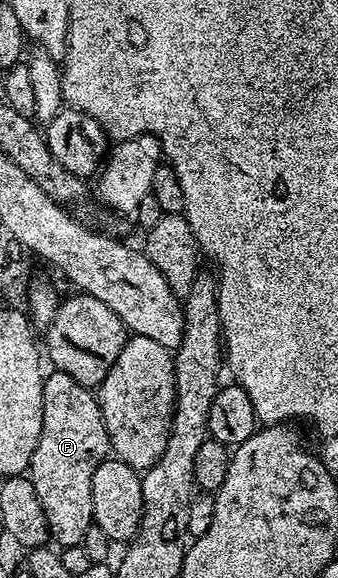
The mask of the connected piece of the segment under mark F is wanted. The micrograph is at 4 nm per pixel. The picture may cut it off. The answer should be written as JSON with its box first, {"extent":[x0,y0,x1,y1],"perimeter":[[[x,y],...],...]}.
{"extent":[29,370,111,549],"perimeter":[[[54,370],[48,371],[43,381],[43,421],[41,422],[41,438],[37,438],[37,450],[33,450],[29,478],[33,482],[33,490],[37,490],[37,498],[41,498],[41,510],[45,510],[45,522],[51,531],[50,539],[52,541],[56,540],[56,542],[59,543],[58,547],[60,549],[82,545],[83,539],[85,538],[85,530],[89,530],[93,527],[93,474],[97,471],[97,466],[101,466],[101,462],[108,459],[111,451],[110,436],[106,432],[105,418],[102,417],[102,412],[99,409],[96,393],[90,388],[81,386],[81,382],[69,378],[69,374],[56,372]]]}

